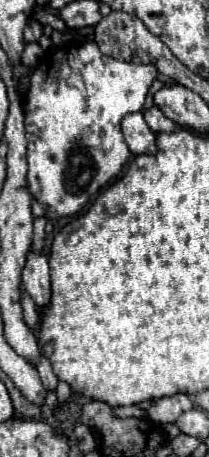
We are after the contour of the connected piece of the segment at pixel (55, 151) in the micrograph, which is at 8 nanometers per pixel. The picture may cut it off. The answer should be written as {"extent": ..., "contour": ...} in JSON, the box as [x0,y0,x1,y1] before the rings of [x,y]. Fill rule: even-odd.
{"extent":[26,43,158,217],"contour":[[[96,43],[58,49],[46,55],[32,71],[26,95],[28,141],[28,189],[44,207],[46,217],[76,215],[102,185],[120,175],[130,157],[120,121],[132,111],[144,109],[150,87],[158,75],[152,63],[136,65],[104,55]],[[80,73],[84,91],[70,87],[66,77]]]}

